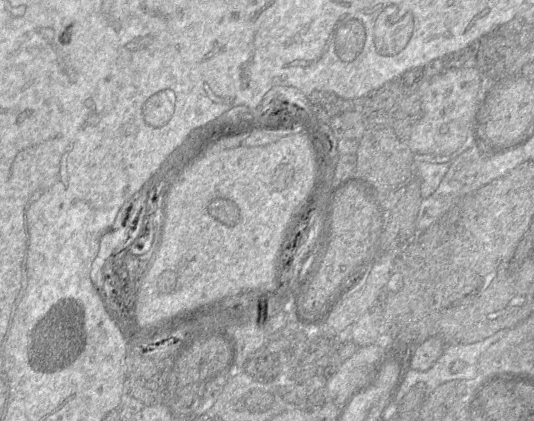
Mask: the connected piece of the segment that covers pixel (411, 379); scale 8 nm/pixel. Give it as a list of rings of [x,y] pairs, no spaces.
[[[501,330],[492,336],[471,344],[446,344],[441,356],[436,360],[433,366],[426,371],[409,369],[406,373],[405,380],[398,393],[397,405],[405,397],[405,395],[418,384],[424,384],[429,392],[432,392],[438,386],[449,381],[466,381],[475,382],[472,388],[479,380],[478,361],[482,353],[484,353],[492,344],[500,340],[509,330]]]

